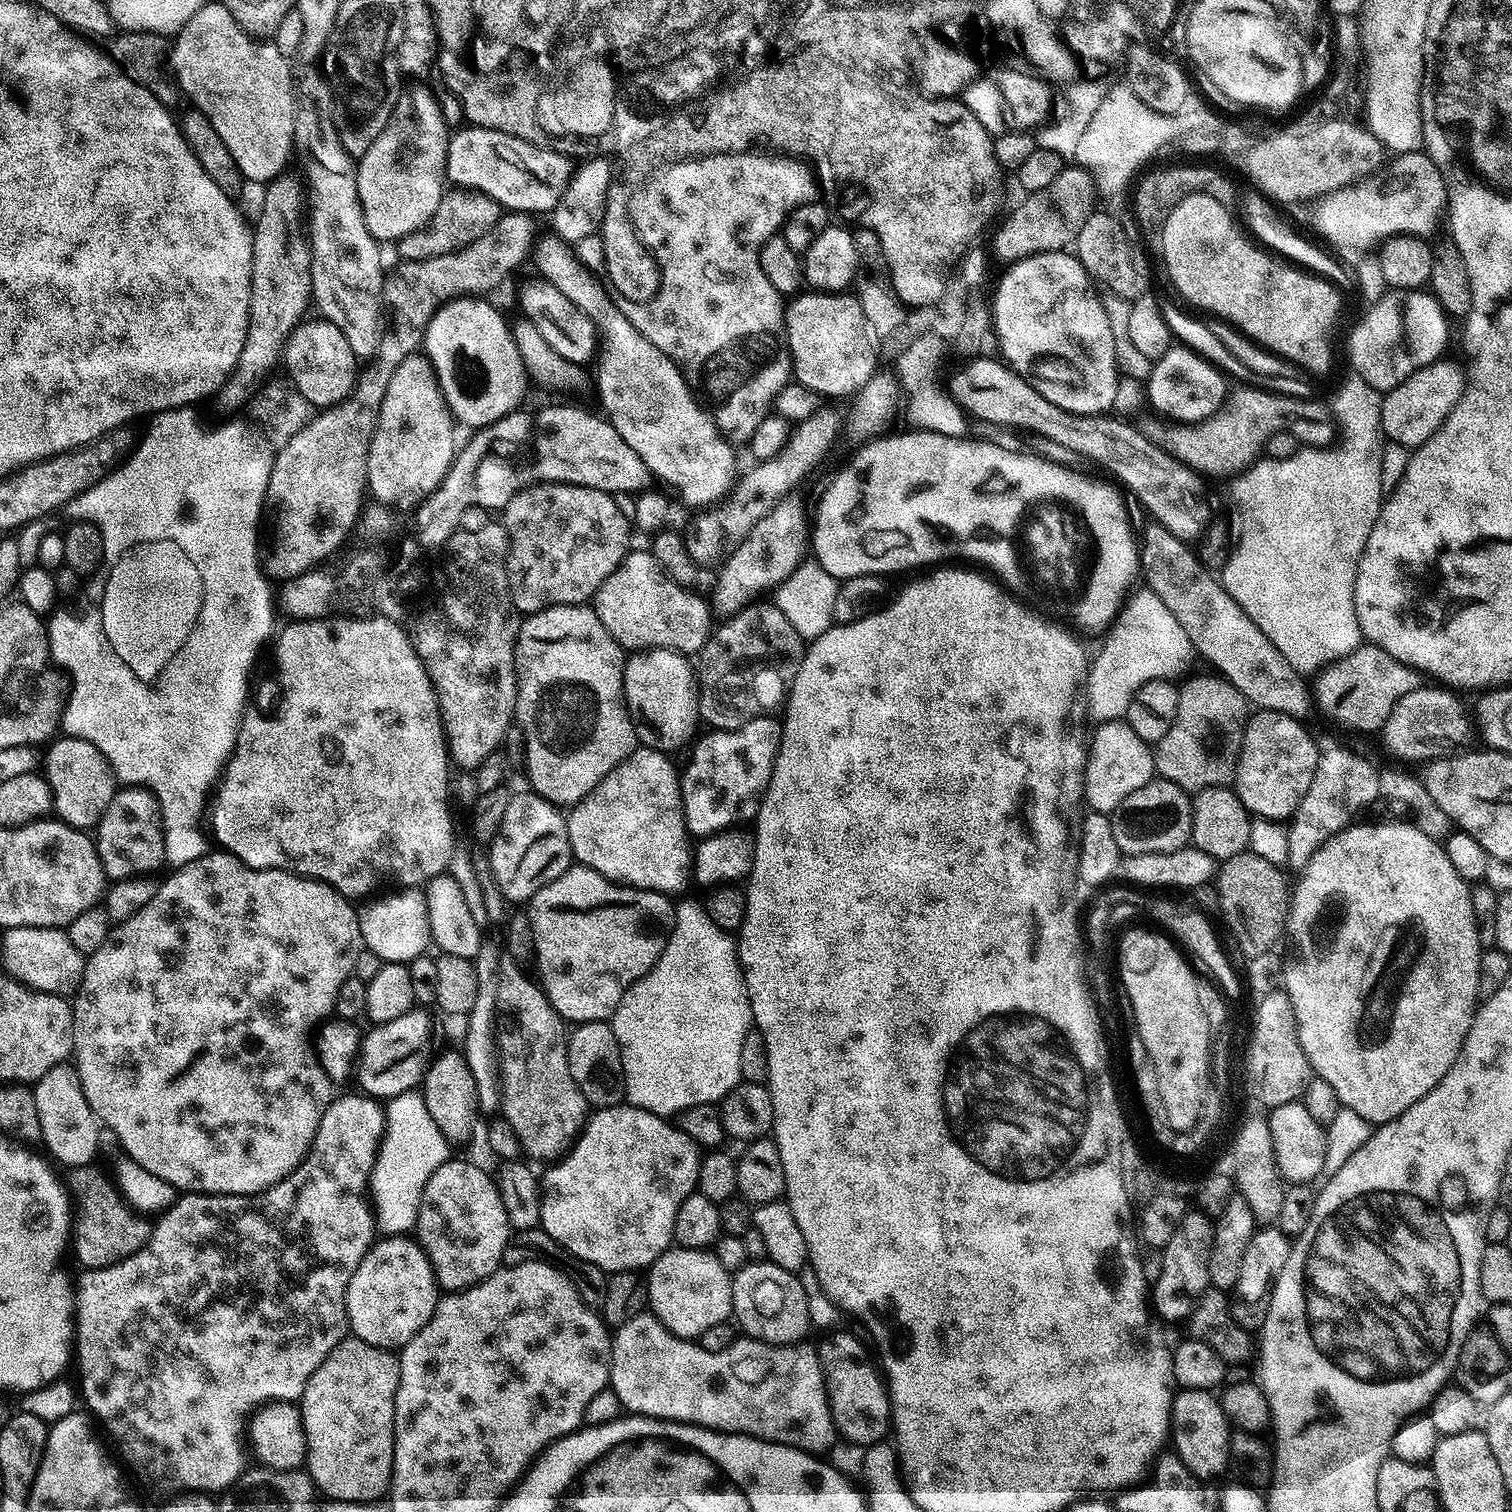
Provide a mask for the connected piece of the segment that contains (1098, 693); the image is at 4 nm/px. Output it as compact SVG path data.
M1164 606L1164 612L1164 616L1170 616L1172 624L1140 624L1140 630L1130 628L1126 632L1109 625L1100 652L1089 665L1088 681L1085 684L1084 695L1088 699L1089 717L1095 723L1123 719L1134 694L1146 682L1173 679L1193 658L1194 651L1185 630L1167 606Z

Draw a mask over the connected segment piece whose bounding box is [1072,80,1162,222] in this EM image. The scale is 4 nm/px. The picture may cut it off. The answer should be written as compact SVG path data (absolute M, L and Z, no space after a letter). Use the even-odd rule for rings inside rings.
M1122 80L1120 84L1105 89L1101 105L1090 118L1086 130L1082 132L1081 140L1078 141L1072 156L1073 161L1091 172L1102 210L1115 220L1126 220L1129 209L1127 188L1135 179L1136 175L1133 173L1149 158L1155 157L1152 134L1159 131L1158 124L1161 122L1159 114L1151 112L1148 106L1134 96L1133 88L1127 81Z

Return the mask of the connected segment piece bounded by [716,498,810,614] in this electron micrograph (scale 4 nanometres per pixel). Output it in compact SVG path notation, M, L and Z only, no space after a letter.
M796 498L783 500L774 510L770 510L770 514L766 514L766 518L762 518L762 522L753 526L747 538L732 549L726 563L719 569L721 572L716 582L716 600L724 614L739 612L744 595L750 594L754 598L758 592L771 593L783 584L805 559L809 544L810 526L806 521L806 512L804 516L803 506Z

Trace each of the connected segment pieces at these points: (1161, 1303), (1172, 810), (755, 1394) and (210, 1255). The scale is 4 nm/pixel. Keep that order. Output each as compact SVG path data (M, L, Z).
M1200 1210L1185 1211L1181 1222L1184 1227L1175 1231L1162 1249L1162 1272L1150 1288L1150 1304L1164 1320L1187 1321L1196 1309L1196 1303L1210 1287L1210 1254L1212 1253L1213 1217Z
M1153 778L1149 784L1142 786L1142 790L1134 790L1130 798L1122 798L1122 802L1110 815L1114 826L1114 842L1118 842L1124 856L1173 852L1185 847L1192 839L1192 800L1189 793L1163 778Z
M645 1310L630 1318L621 1328L615 1329L612 1336L612 1365L608 1375L611 1390L620 1399L621 1405L629 1413L642 1416L651 1416L657 1420L675 1420L677 1424L695 1424L701 1428L710 1428L713 1432L731 1432L742 1436L754 1436L757 1440L768 1440L771 1444L785 1444L791 1448L801 1448L803 1452L813 1454L824 1454L824 1451L838 1440L836 1423L832 1420L832 1411L828 1405L828 1395L824 1389L824 1371L820 1365L820 1354L815 1347L812 1348L808 1342L797 1342L794 1344L764 1344L760 1340L751 1338L733 1339L732 1345L726 1350L711 1352L702 1350L699 1343L688 1338L675 1336L657 1316L651 1311Z
M355 1094L356 1096L340 1096L337 1095L326 1106L326 1110L322 1114L322 1122L318 1122L318 1130L314 1134L312 1144L308 1148L308 1152L304 1156L302 1163L294 1169L289 1176L284 1177L277 1184L271 1184L269 1188L262 1192L255 1192L252 1196L207 1196L204 1192L189 1192L181 1195L179 1198L172 1201L170 1207L165 1208L159 1213L158 1218L152 1225L152 1233L148 1241L138 1249L134 1254L130 1254L130 1258L126 1258L122 1262L118 1262L109 1268L90 1268L81 1271L78 1279L74 1284L76 1293L76 1314L74 1317L74 1360L75 1363L80 1363L80 1384L78 1383L78 1392L88 1403L87 1411L100 1419L102 1427L108 1431L110 1439L116 1443L116 1448L120 1451L119 1459L132 1467L132 1472L149 1488L152 1492L161 1492L164 1498L172 1498L177 1494L220 1494L225 1490L231 1489L232 1484L244 1472L244 1446L246 1450L246 1429L250 1424L250 1414L255 1413L261 1406L269 1405L273 1402L296 1402L299 1401L300 1395L304 1393L306 1382L310 1378L310 1374L314 1374L314 1370L318 1370L318 1366L322 1366L322 1362L326 1358L326 1354L330 1354L330 1350L334 1350L334 1346L338 1346L338 1342L342 1342L349 1335L348 1315L346 1314L346 1290L350 1278L354 1278L354 1270L358 1270L358 1266L362 1262L362 1258L368 1253L374 1241L378 1236L378 1223L375 1215L356 1216L356 1212L360 1212L364 1208L364 1200L360 1195L367 1193L370 1188L372 1179L372 1168L376 1165L376 1157L380 1154L380 1146L384 1143L384 1135L386 1133L386 1112L382 1107L379 1099L373 1098L367 1094Z

